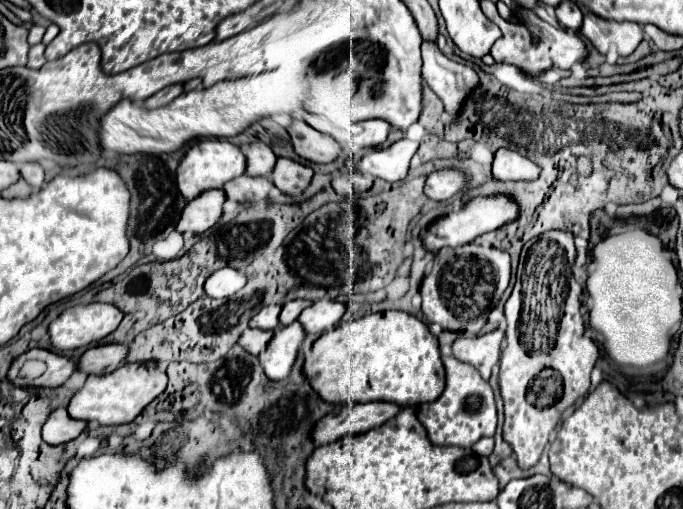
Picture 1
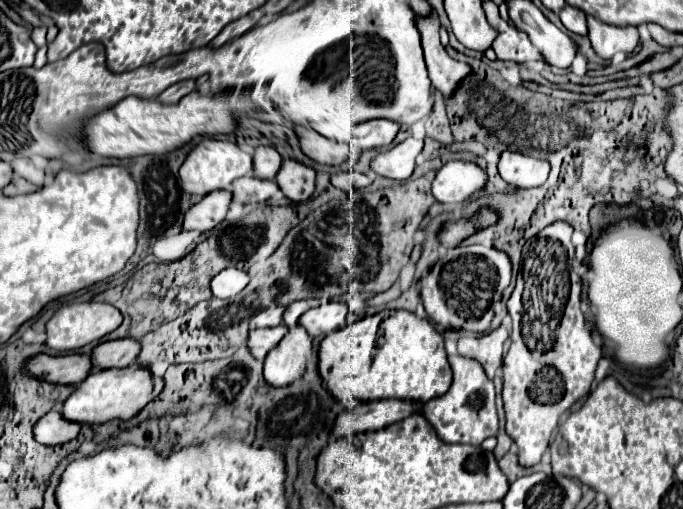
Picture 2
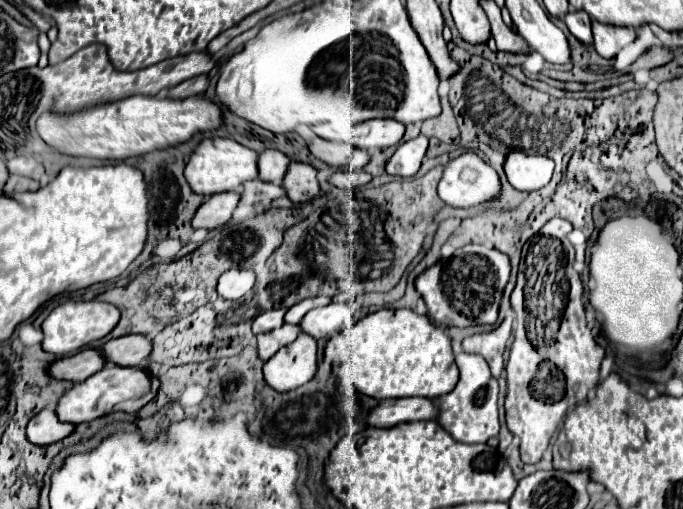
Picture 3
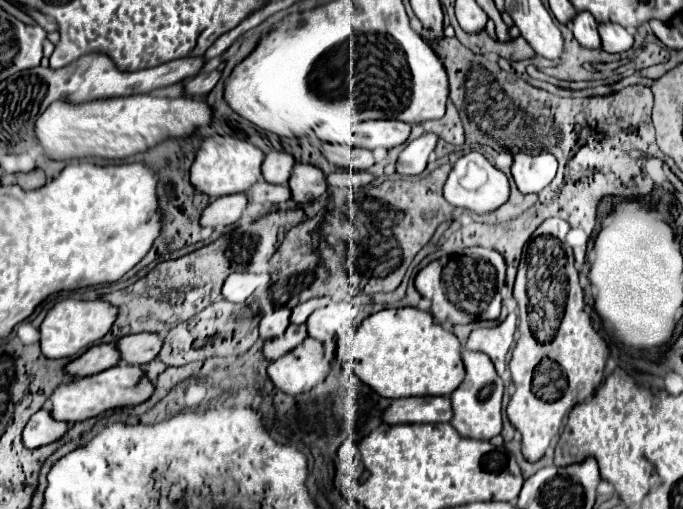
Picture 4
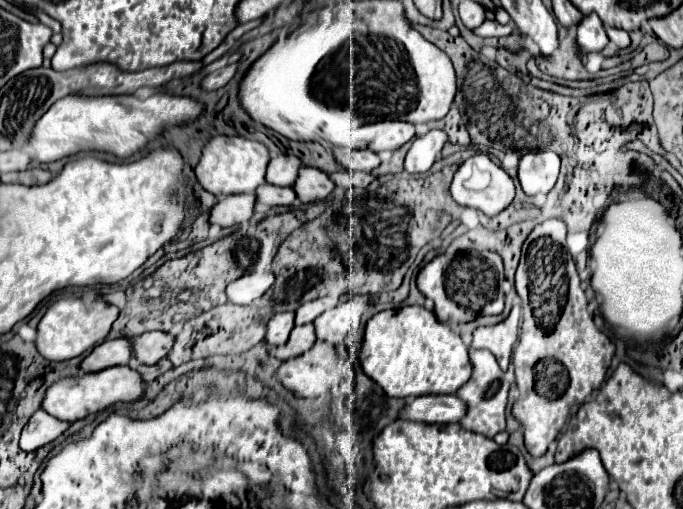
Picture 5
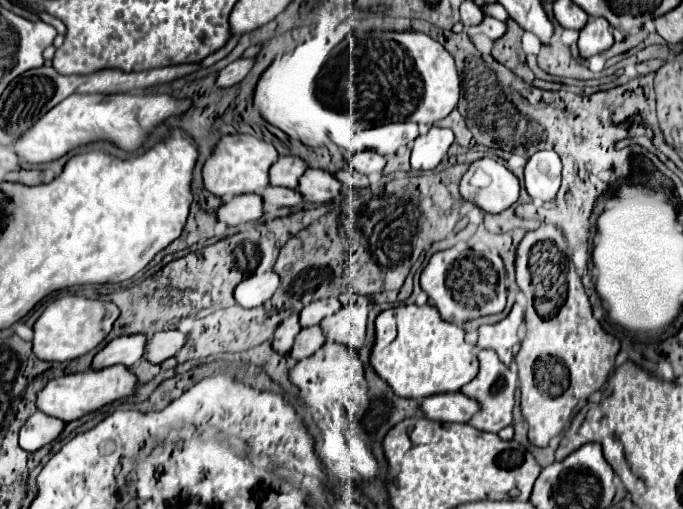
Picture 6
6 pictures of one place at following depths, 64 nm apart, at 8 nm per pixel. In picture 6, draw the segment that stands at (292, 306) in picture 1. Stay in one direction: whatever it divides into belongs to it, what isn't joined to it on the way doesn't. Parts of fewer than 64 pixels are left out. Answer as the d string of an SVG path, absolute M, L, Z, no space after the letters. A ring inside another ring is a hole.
M316 300L316 302L302 308L300 326L306 328L306 326L312 326L312 324L318 324L324 316L328 316L328 314L332 314L336 310L338 310L338 306L332 306L330 300Z

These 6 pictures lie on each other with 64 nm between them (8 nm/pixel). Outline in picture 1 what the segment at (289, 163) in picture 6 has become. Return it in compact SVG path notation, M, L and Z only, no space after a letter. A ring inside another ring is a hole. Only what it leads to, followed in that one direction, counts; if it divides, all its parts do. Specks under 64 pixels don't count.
M264 142L250 144L248 150L244 152L244 156L246 156L246 174L248 176L270 176L272 164L276 164L274 152Z

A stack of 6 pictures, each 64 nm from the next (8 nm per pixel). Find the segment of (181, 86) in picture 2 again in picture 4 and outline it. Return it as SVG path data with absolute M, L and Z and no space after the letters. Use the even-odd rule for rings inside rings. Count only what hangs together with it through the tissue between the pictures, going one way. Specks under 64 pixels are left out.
M200 72L192 80L184 84L184 96L206 96L216 82L220 80L220 72Z

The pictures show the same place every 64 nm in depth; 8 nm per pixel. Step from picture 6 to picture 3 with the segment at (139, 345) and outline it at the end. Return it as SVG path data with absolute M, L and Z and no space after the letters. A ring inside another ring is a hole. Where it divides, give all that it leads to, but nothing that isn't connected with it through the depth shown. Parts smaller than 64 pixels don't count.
M82 350L74 356L66 356L60 360L54 360L48 366L48 376L56 380L70 380L70 382L82 382L84 378L92 376L100 368L104 368L106 362L100 354L100 350Z

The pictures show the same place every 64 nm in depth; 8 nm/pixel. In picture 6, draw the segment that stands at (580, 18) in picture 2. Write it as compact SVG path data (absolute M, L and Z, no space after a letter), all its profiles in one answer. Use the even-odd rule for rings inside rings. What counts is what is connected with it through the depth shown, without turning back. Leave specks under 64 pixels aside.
M590 18L586 26L580 30L578 50L582 58L590 58L598 52L604 52L612 46L612 28L606 24L604 18Z

